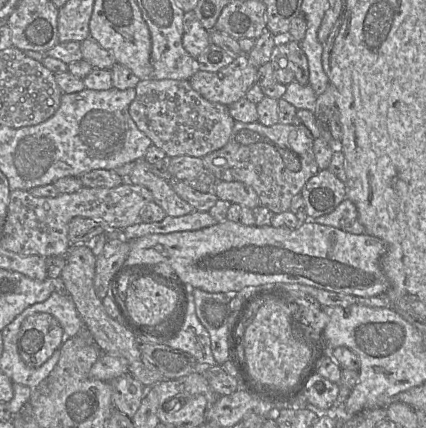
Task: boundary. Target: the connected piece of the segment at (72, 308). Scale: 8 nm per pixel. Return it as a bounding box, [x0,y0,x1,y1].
[22,290,84,337]

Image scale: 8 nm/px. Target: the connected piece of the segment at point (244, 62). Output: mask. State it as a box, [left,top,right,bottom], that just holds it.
[188,53,257,106]

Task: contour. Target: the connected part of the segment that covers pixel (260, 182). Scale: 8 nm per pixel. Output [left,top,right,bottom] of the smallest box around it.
[202,122,320,214]

